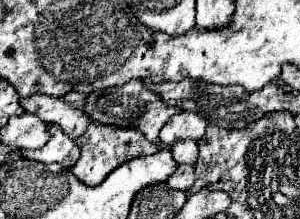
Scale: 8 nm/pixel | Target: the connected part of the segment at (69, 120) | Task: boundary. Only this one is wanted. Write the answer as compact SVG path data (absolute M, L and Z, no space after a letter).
M33 94L27 98L21 98L21 106L25 112L31 112L39 116L41 120L49 124L57 124L63 128L63 132L77 140L85 128L93 122L89 116L85 116L83 110L77 110L69 102L63 100L63 96L45 96L45 94Z

